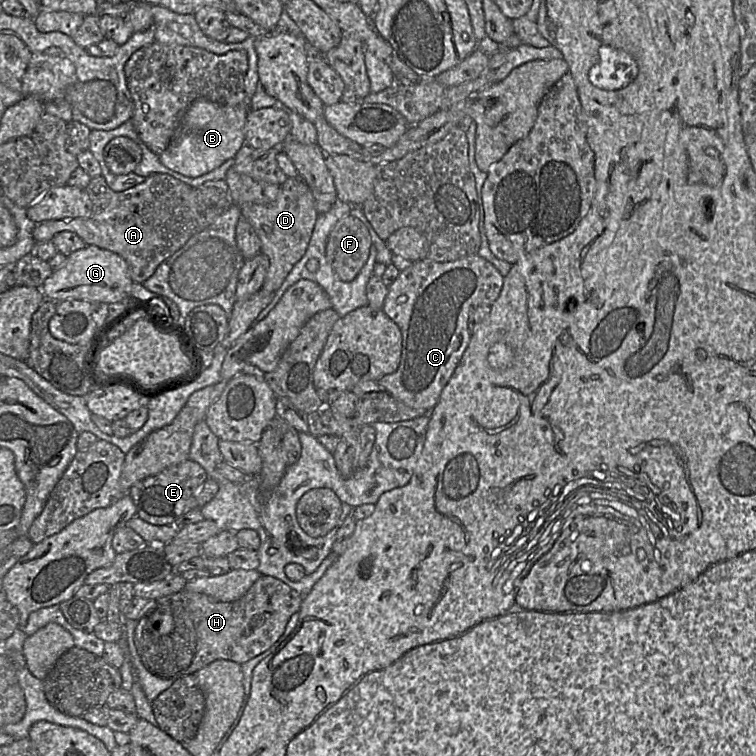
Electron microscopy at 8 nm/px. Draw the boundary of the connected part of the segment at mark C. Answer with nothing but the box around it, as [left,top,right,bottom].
[376,254,504,411]

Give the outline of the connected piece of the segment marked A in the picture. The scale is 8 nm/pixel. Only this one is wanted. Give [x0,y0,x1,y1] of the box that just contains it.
[33,173,234,284]

